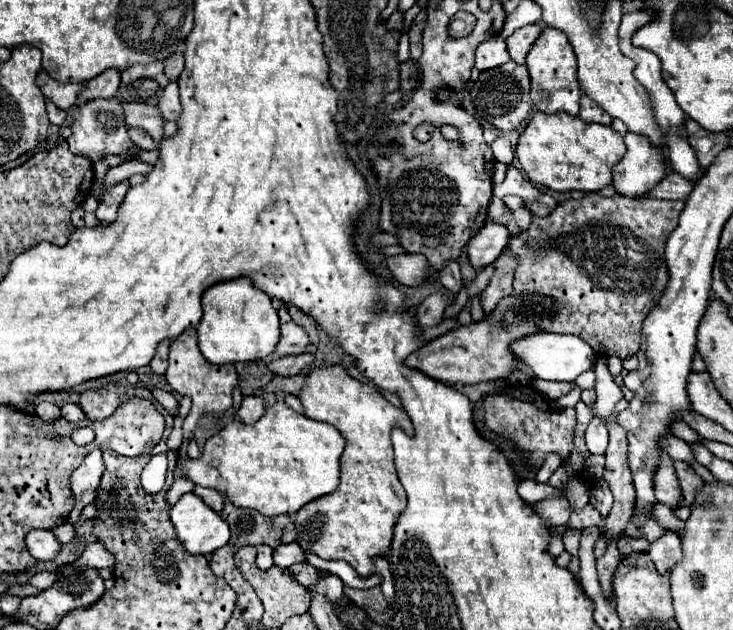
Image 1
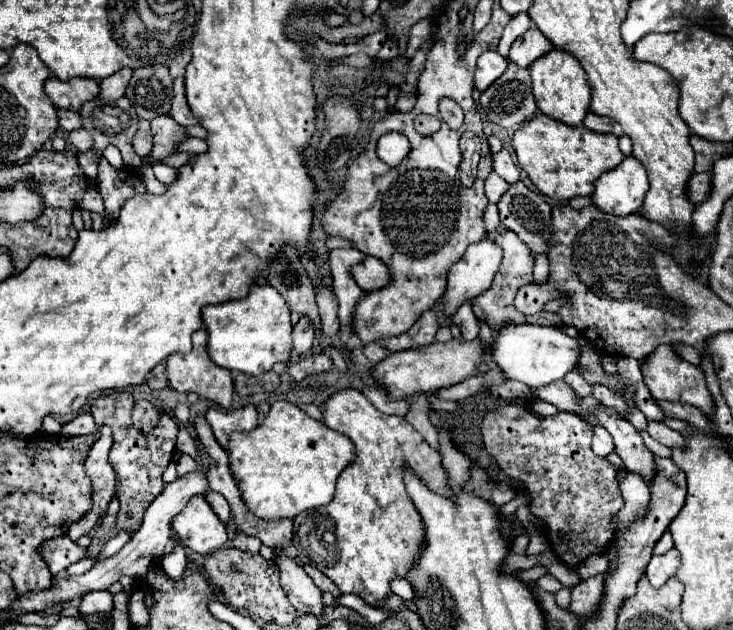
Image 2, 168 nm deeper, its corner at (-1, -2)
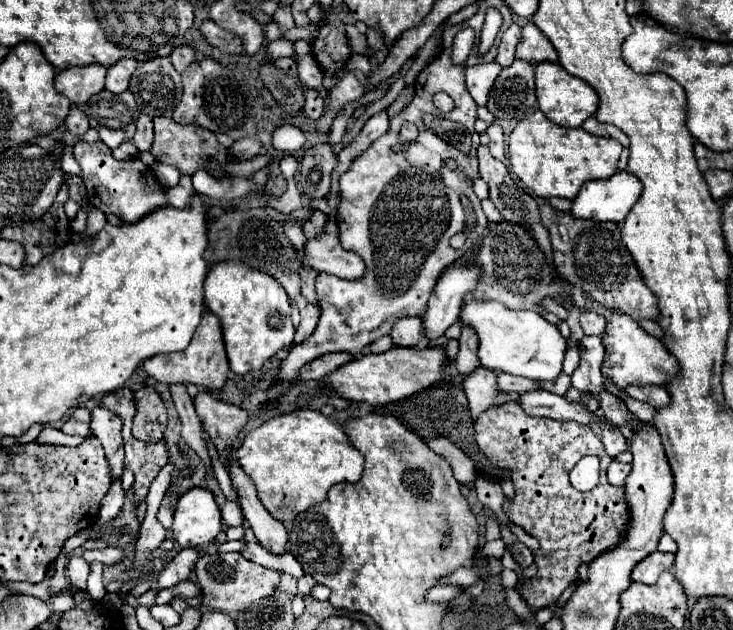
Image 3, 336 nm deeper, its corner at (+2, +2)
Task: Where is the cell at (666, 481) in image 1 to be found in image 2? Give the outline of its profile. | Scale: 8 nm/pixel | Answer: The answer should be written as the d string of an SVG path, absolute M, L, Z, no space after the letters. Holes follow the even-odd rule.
M604 407L582 411L578 415L592 427L604 427L612 435L616 453L622 457L628 471L638 473L644 481L650 481L654 477L654 455L646 449L640 433L626 419L608 415Z

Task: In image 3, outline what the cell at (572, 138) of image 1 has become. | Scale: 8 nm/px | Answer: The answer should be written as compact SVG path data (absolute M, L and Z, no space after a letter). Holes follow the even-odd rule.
M541 111L521 119L509 135L511 169L539 197L575 199L585 181L607 179L617 171L621 149L623 147L615 143L615 139L595 137L581 127L561 127L549 121Z

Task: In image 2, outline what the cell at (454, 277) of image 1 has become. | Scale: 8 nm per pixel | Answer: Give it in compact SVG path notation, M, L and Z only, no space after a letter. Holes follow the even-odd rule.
M464 303L450 321L460 327L464 341L472 341L472 339L478 337L480 323L478 323L478 319L476 319L474 313L472 313L472 305L470 305L470 303Z

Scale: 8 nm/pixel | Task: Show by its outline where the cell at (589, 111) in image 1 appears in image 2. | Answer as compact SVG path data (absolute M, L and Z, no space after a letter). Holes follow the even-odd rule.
M588 113L586 115L584 127L588 127L590 131L596 131L596 133L612 133L616 137L622 137L624 135L620 123L614 123L612 119L606 119L606 117L598 117L594 113Z

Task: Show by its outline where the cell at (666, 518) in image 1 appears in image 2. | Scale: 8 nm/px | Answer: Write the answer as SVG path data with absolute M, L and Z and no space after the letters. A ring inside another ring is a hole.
M628 471L624 477L616 477L616 479L618 479L620 493L622 493L624 501L626 501L626 505L614 517L616 527L620 527L620 525L630 525L634 519L638 519L640 515L646 513L650 493L648 493L648 485L642 483L638 473Z

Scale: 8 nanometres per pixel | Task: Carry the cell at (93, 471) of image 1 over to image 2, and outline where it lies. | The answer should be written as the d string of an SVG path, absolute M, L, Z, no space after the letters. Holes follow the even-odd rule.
M102 425L100 427L100 439L92 445L90 449L90 455L86 459L86 473L90 475L92 483L94 483L94 495L92 495L92 501L94 501L94 507L90 511L90 515L86 515L86 519L80 519L78 523L74 523L74 527L70 527L68 531L68 537L72 541L80 539L82 535L86 535L94 525L96 521L106 515L106 509L108 509L108 503L112 501L112 497L116 495L116 473L112 469L112 465L108 463L108 453L110 453L110 447L112 447L112 433L110 433L110 427Z

